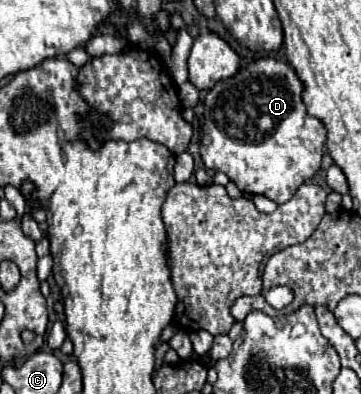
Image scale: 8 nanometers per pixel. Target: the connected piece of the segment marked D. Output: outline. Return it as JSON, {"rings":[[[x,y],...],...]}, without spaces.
{"rings":[[[272,56],[258,58],[256,62],[238,70],[232,78],[220,80],[204,98],[204,128],[200,144],[204,166],[214,172],[224,172],[244,194],[262,194],[276,204],[290,200],[304,182],[318,174],[328,136],[322,120],[306,112],[302,94],[304,84],[294,68]]]}

